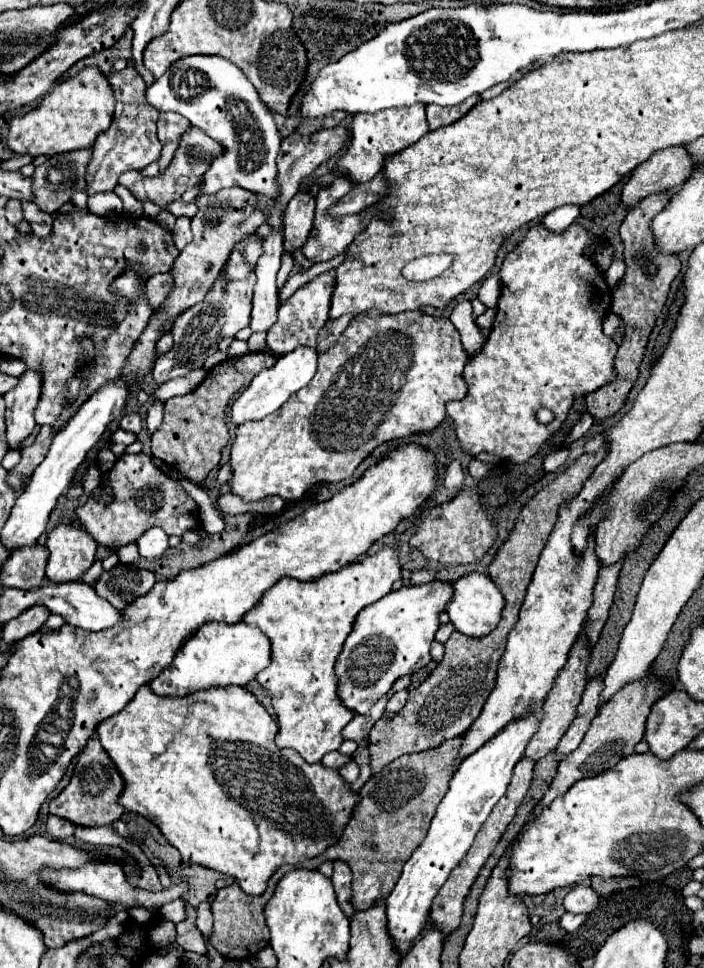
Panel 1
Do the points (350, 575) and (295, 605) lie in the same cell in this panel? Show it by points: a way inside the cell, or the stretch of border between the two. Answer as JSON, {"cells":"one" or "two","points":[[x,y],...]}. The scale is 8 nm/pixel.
{"cells":"one","points":[[310,606],[300,606]]}

